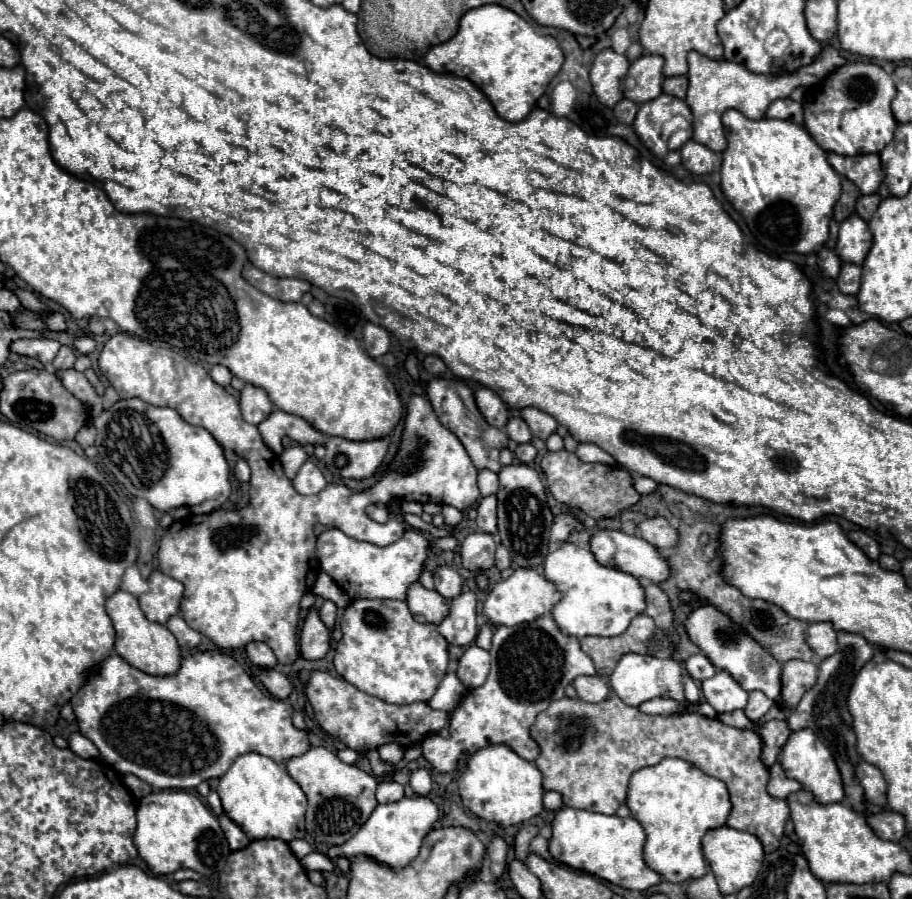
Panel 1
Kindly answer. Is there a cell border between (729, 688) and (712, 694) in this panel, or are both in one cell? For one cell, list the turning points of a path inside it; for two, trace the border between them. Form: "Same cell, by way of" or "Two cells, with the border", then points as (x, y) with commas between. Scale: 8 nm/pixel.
Same cell, by way of (707, 688), (711, 694)

